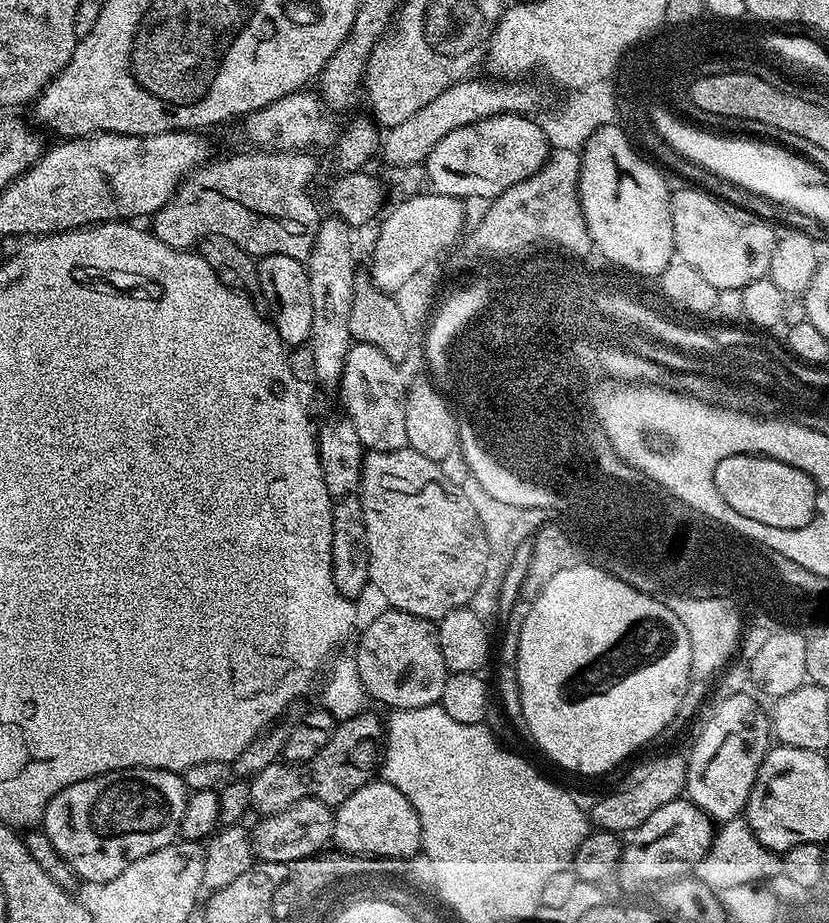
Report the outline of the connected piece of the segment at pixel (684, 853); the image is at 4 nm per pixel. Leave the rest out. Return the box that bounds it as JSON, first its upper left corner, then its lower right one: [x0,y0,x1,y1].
[618,798,713,888]

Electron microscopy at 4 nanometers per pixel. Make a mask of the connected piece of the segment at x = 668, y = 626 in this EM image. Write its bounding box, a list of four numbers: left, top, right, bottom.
[516,566,690,776]

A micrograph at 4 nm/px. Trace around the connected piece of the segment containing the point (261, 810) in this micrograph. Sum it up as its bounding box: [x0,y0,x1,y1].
[248,710,385,816]

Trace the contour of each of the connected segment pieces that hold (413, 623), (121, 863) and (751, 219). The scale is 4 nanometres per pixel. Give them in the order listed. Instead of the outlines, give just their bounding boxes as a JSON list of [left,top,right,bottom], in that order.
[[354,610,450,710],[42,768,190,886],[672,187,777,290]]

